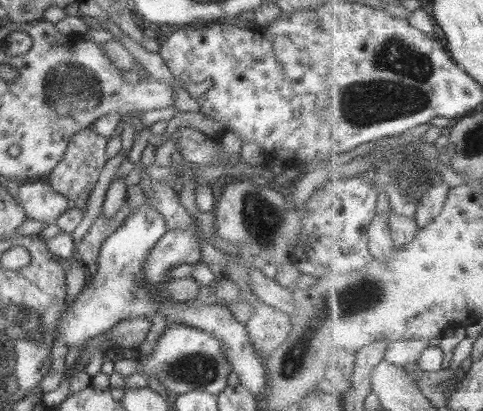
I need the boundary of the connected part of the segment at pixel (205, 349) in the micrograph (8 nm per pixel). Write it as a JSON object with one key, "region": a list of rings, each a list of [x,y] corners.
{"region":[[[169,323],[164,335],[157,342],[154,354],[148,359],[140,357],[136,361],[142,364],[141,373],[144,376],[158,377],[166,391],[172,391],[176,395],[191,391],[220,395],[229,385],[229,377],[233,374],[220,342],[207,332],[182,323]]]}

